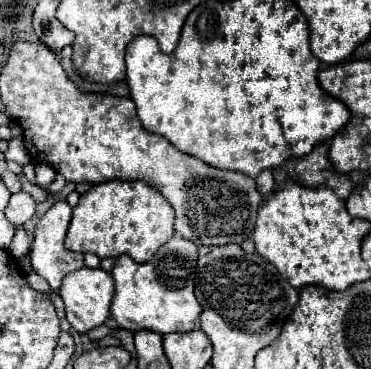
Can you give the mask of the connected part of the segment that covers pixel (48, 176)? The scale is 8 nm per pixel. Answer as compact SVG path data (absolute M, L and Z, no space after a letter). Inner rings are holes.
M36 163L34 167L36 167L36 181L38 181L38 185L40 187L48 187L54 181L54 177L56 177L56 171L52 169L52 165Z

